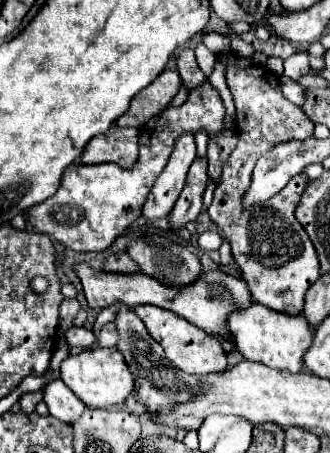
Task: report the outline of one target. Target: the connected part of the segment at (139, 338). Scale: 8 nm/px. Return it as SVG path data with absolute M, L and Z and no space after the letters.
M119 304L119 316L115 320L115 326L119 330L119 352L123 354L129 370L133 372L135 378L135 396L137 402L153 414L153 410L165 408L165 406L175 406L177 404L185 404L189 402L189 398L193 398L193 394L197 394L197 386L201 384L197 376L185 374L181 370L177 370L175 366L171 366L171 362L165 358L161 346L149 336L147 328L143 326L143 322L139 320L139 316L125 304Z

